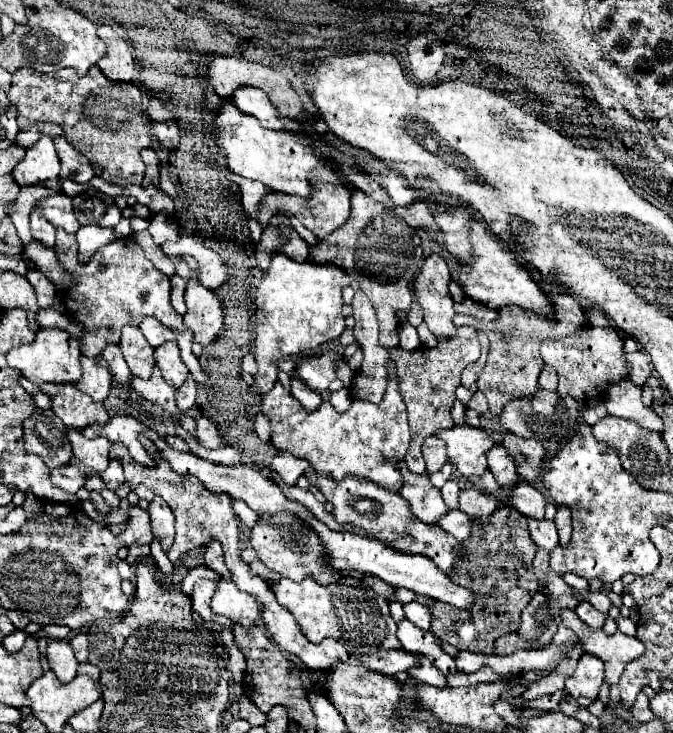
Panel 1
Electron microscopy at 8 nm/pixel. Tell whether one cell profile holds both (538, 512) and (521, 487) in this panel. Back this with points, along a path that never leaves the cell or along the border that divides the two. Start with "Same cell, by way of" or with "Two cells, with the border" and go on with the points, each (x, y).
Same cell, by way of (535, 499)

